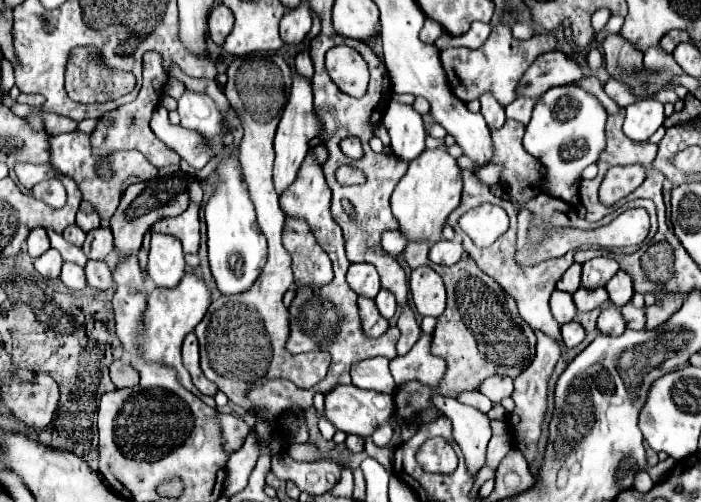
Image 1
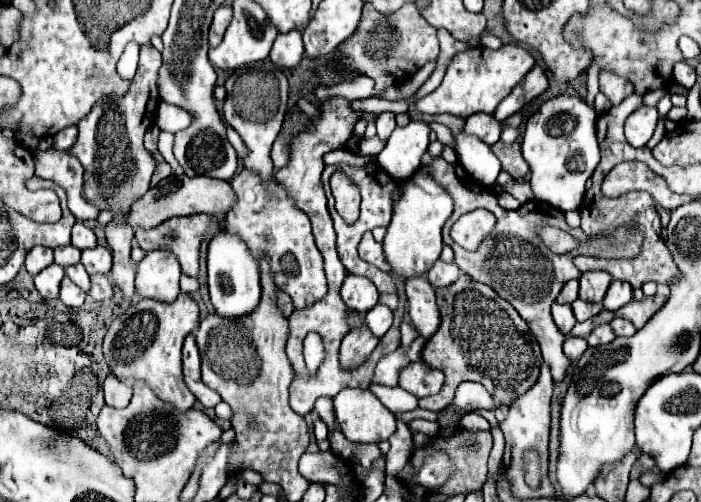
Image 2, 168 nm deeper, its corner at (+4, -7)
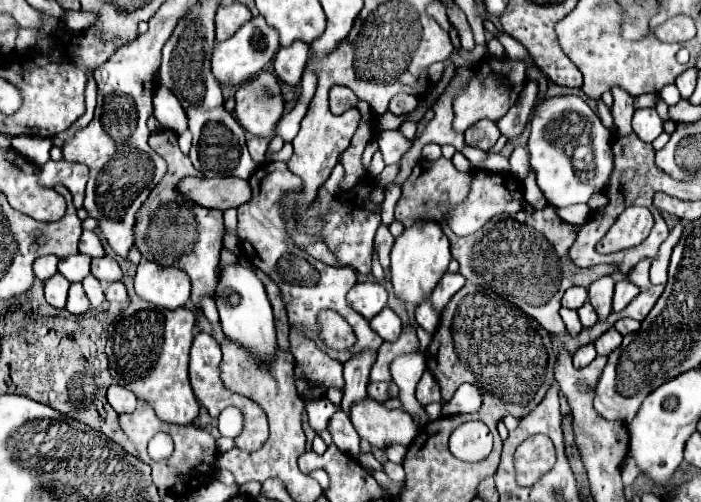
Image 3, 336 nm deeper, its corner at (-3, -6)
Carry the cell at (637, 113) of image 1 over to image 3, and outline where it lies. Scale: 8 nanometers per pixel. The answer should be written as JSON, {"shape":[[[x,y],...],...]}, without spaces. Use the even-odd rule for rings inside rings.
{"shape":[[[638,109],[632,119],[632,129],[646,143],[652,143],[664,131],[656,109]]]}

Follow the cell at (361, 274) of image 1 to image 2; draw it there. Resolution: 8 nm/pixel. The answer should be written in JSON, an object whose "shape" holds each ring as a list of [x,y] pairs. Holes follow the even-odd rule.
{"shape":[[[357,274],[345,276],[341,286],[341,298],[347,304],[347,308],[355,312],[369,312],[379,302],[375,284],[369,278]]]}

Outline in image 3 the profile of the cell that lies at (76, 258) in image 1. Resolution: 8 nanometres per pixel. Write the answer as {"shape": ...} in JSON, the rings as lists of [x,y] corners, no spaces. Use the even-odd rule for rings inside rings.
{"shape":[[[88,275],[88,277],[82,281],[82,285],[84,285],[84,291],[86,291],[88,299],[90,299],[90,311],[96,311],[96,309],[104,303],[104,291],[102,291],[100,281],[94,279],[92,275]]]}

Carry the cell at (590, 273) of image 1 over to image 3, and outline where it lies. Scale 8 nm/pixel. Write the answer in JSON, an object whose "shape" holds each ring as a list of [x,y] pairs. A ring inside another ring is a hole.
{"shape":[[[600,277],[596,283],[592,283],[588,287],[588,301],[592,303],[594,311],[598,313],[598,319],[604,321],[608,319],[608,315],[612,313],[612,295],[614,295],[614,279],[608,277]]]}

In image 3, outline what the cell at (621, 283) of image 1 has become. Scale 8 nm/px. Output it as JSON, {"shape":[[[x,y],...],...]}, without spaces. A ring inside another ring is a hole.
{"shape":[[[628,279],[618,281],[616,283],[616,291],[614,291],[614,311],[616,313],[622,311],[638,293],[640,293],[640,289],[634,283],[630,283]]]}

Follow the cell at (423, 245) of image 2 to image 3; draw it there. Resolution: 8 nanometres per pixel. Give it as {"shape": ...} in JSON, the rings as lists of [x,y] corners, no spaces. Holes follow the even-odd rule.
{"shape":[[[434,221],[414,223],[410,229],[404,229],[404,233],[396,239],[390,257],[392,257],[390,275],[392,275],[394,295],[400,301],[412,305],[420,305],[432,295],[440,277],[448,271],[448,263],[452,259],[448,237],[440,231],[440,225]]]}

